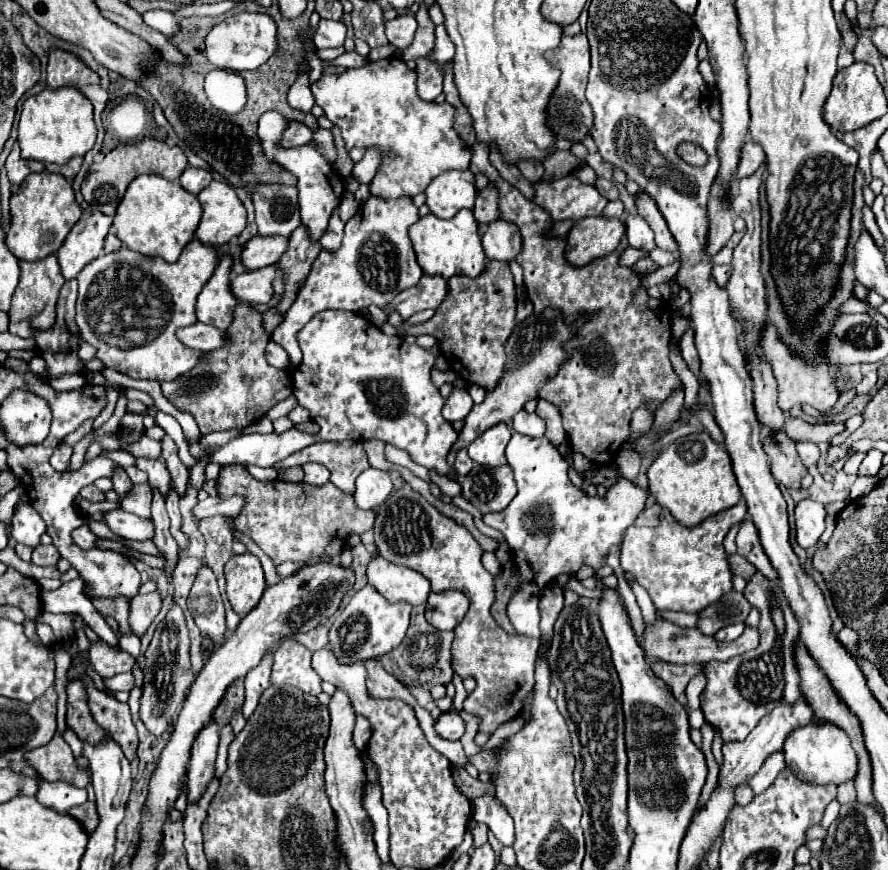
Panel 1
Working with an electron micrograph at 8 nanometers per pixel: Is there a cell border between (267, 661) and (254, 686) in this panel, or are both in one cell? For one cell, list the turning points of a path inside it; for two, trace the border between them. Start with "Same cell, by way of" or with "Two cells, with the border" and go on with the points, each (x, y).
Same cell, by way of (254, 683)

